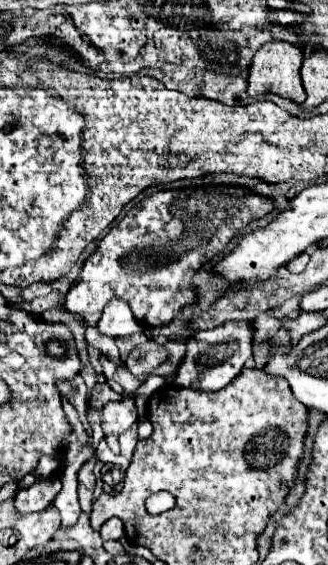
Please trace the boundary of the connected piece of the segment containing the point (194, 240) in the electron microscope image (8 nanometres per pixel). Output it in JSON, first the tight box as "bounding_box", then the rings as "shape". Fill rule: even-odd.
{"bounding_box":[65,187,273,327],"shape":[[[197,187],[197,189],[177,189],[159,191],[145,197],[135,205],[101,241],[97,253],[87,257],[83,265],[83,279],[75,283],[65,299],[65,309],[77,315],[85,325],[95,325],[103,313],[109,299],[125,299],[139,323],[149,327],[167,325],[185,305],[195,303],[197,295],[191,291],[189,283],[203,267],[213,251],[223,251],[227,243],[239,233],[247,223],[265,217],[273,211],[273,199],[265,199],[241,187]]]}

